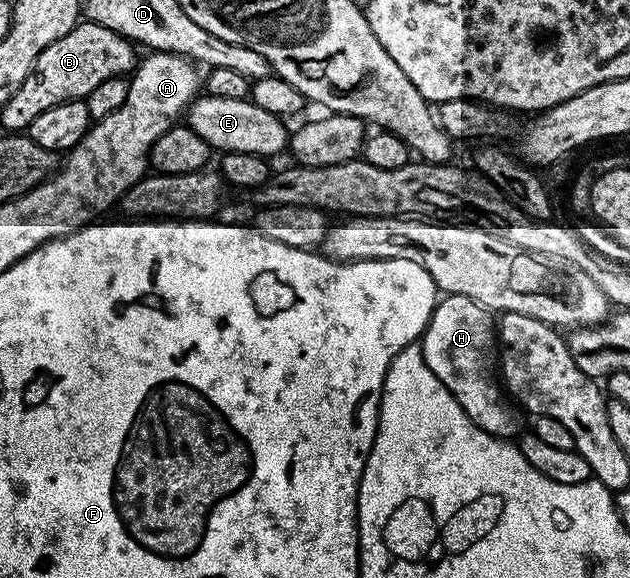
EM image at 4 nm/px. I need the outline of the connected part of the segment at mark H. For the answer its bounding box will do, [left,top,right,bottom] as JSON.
[422,296,522,440]

